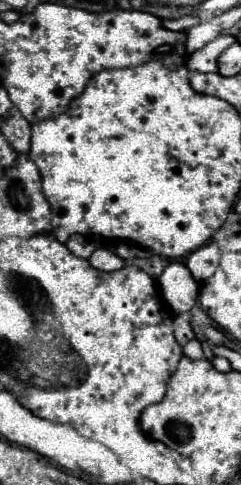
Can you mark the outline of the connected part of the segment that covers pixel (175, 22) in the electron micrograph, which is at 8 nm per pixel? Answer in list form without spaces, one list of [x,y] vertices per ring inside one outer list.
[[[180,16],[180,18],[172,18],[172,20],[164,20],[162,22],[164,28],[174,30],[174,32],[184,32],[184,30],[192,28],[194,24],[198,24],[198,18],[196,16]]]

